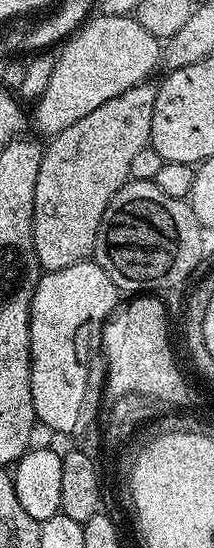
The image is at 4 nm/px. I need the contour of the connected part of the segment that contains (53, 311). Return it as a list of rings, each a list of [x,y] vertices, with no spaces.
[[[77,262],[68,268],[47,270],[39,277],[30,305],[30,375],[34,417],[54,430],[55,435],[86,430],[104,406],[106,356],[102,353],[102,328],[120,305],[120,291],[97,262]]]

